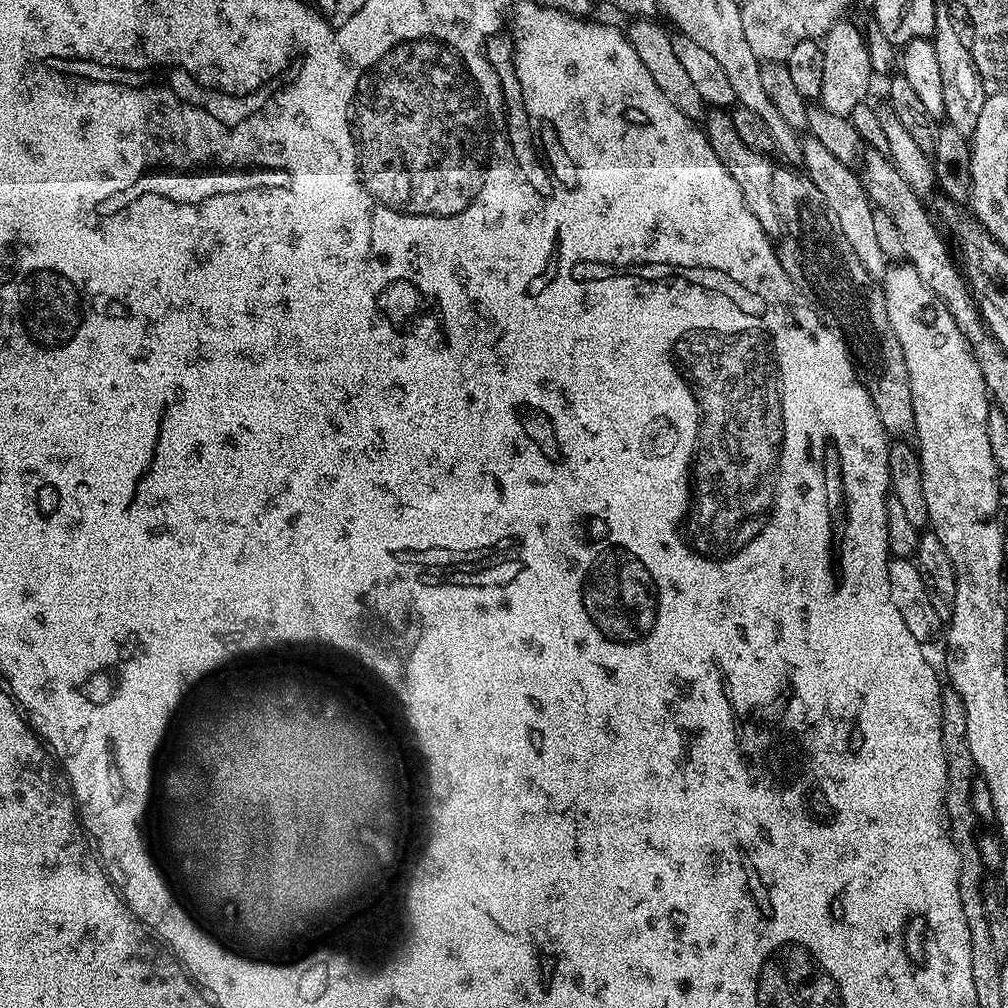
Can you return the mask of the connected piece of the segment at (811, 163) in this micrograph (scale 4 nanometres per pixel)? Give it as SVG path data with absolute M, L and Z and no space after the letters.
M811 134L803 137L804 142L804 163L802 171L814 186L826 198L826 206L834 210L838 222L842 225L842 234L846 234L846 242L850 242L854 254L858 254L858 262L866 266L868 273L872 275L873 281L880 282L884 279L884 271L889 266L889 258L882 252L873 231L873 209L874 205L868 199L868 191L864 188L864 181L858 175L857 169L851 164L843 164L818 142Z

